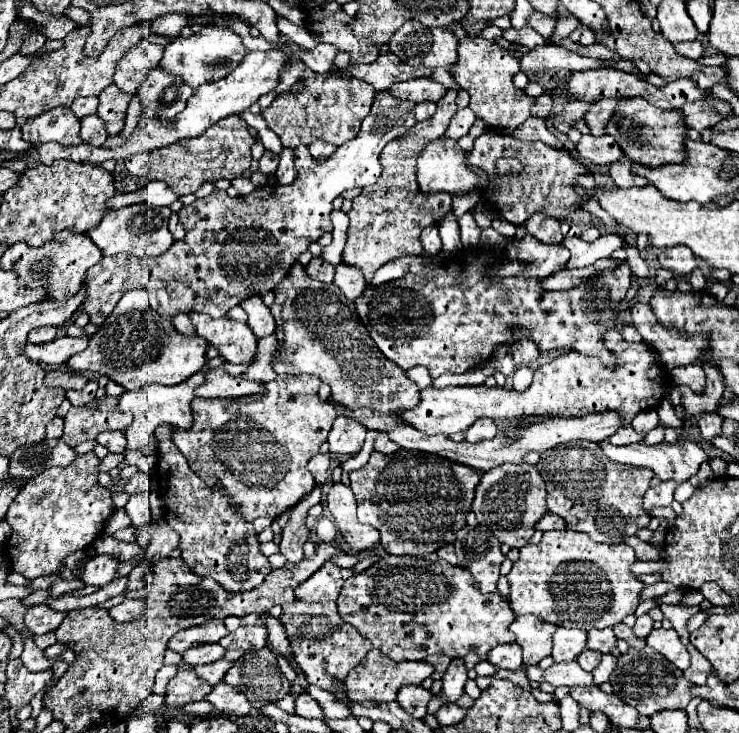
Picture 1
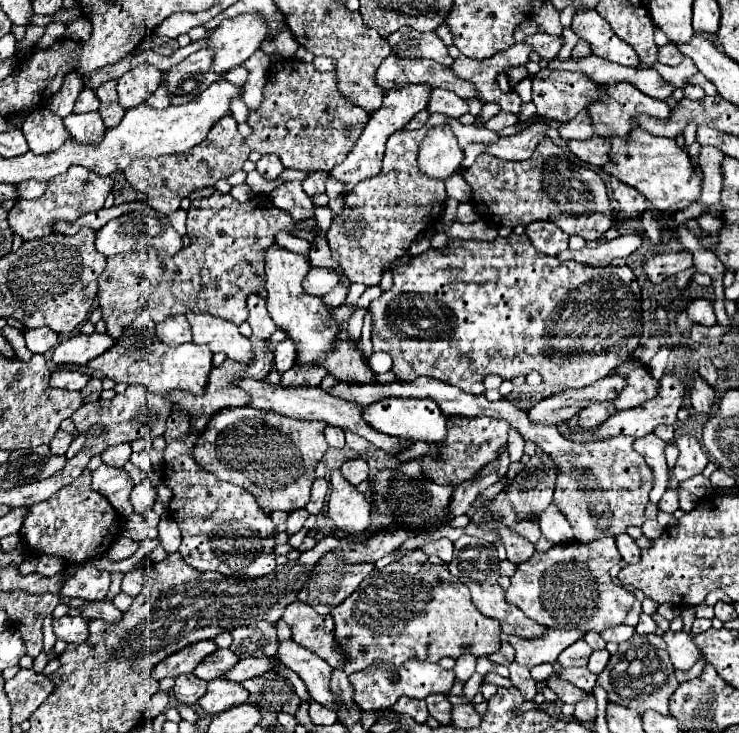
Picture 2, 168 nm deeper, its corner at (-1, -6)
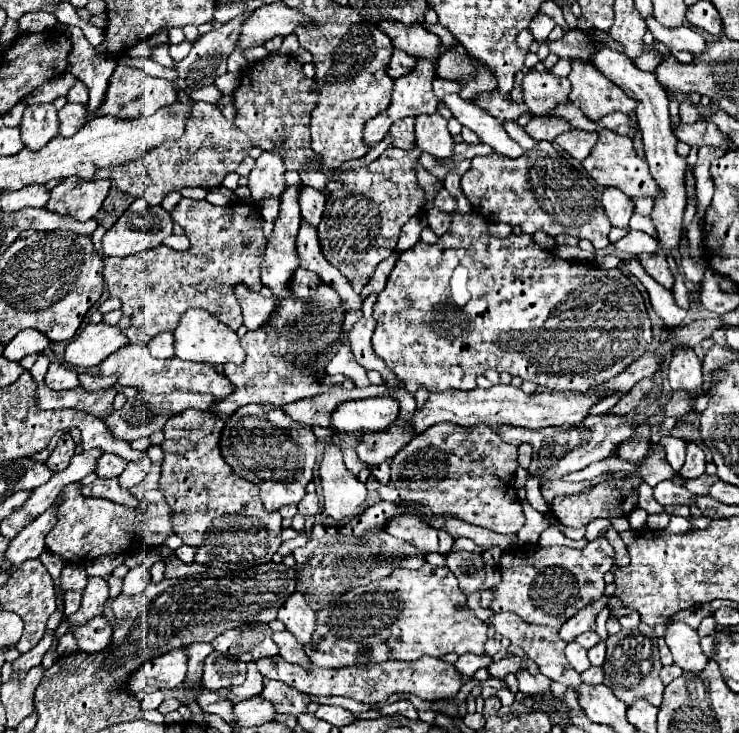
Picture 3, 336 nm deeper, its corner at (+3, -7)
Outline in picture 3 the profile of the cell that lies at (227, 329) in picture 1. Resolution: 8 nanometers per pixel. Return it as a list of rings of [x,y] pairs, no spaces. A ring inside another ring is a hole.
[[[188,310],[182,318],[178,328],[174,330],[174,346],[176,356],[182,360],[194,360],[194,362],[208,362],[208,364],[242,364],[246,354],[240,346],[240,338],[234,330],[230,330],[226,324],[222,324],[216,316],[212,316],[206,310]]]

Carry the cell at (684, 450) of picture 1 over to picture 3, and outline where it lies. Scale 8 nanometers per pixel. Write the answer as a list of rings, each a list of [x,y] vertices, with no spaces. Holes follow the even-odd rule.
[[[686,442],[686,462],[680,468],[684,478],[698,478],[706,470],[706,456],[704,450],[696,442]]]

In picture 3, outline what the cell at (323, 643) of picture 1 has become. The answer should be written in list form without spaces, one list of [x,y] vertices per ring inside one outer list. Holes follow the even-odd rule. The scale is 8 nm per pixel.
[[[294,592],[278,610],[278,620],[284,622],[286,630],[292,632],[300,644],[310,644],[316,630],[316,616],[300,592]]]

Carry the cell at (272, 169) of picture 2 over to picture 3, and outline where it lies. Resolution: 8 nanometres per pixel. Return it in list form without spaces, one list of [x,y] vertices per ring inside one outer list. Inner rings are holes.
[[[262,152],[262,156],[256,160],[250,176],[248,176],[248,188],[256,202],[266,198],[276,198],[286,190],[284,184],[284,162],[274,152]]]

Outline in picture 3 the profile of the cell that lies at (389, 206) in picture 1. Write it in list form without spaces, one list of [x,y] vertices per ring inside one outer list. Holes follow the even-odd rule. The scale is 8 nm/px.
[[[418,146],[410,152],[386,148],[382,156],[368,166],[334,176],[334,180],[340,180],[344,186],[328,196],[326,210],[318,226],[318,238],[326,260],[350,280],[356,292],[370,282],[376,266],[392,256],[402,226],[410,218],[422,216],[426,210],[426,192],[420,188],[414,170],[420,154]]]

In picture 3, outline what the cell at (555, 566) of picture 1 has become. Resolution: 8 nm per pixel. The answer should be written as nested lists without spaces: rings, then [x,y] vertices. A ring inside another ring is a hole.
[[[604,534],[586,544],[582,550],[568,546],[540,548],[538,544],[514,546],[500,558],[498,566],[502,572],[502,582],[496,586],[496,598],[490,608],[494,612],[514,612],[530,624],[562,628],[574,612],[580,612],[586,604],[592,604],[604,596],[604,574],[612,568],[612,564],[614,548],[610,548]]]

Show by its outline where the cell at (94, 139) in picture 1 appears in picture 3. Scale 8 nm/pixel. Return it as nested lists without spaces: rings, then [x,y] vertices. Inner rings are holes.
[[[66,104],[60,112],[60,134],[62,136],[74,136],[74,132],[78,132],[78,128],[82,128],[82,124],[86,124],[88,120],[88,110],[82,104]]]

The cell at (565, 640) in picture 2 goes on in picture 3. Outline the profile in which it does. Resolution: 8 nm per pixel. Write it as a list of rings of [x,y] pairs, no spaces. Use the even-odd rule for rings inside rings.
[[[603,596],[598,600],[598,602],[590,604],[586,610],[578,612],[576,616],[572,616],[572,618],[570,618],[562,628],[560,628],[560,636],[562,636],[562,640],[568,644],[568,642],[574,642],[574,638],[576,638],[576,636],[580,636],[580,634],[588,632],[588,630],[590,630],[590,626],[594,624],[594,620],[596,620],[598,612],[607,606],[609,598],[609,596]]]

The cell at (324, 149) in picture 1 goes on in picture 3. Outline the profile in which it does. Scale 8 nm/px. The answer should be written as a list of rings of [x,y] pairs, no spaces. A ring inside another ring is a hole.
[[[302,186],[300,188],[300,210],[302,210],[302,218],[312,224],[318,226],[322,220],[322,212],[326,206],[326,194],[322,194],[316,188],[310,186]]]

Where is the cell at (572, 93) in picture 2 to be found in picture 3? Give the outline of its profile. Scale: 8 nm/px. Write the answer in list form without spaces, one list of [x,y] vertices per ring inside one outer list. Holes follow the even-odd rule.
[[[532,70],[524,76],[524,104],[534,116],[548,116],[554,108],[568,104],[570,80],[548,70]]]

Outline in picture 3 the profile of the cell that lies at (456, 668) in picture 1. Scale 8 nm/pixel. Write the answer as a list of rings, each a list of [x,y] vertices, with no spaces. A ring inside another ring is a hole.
[[[468,652],[468,654],[462,654],[454,666],[458,668],[458,672],[460,672],[464,678],[472,678],[478,668],[488,668],[490,662],[492,662],[492,660],[490,660],[486,654],[478,656],[478,654],[470,654],[470,652]]]

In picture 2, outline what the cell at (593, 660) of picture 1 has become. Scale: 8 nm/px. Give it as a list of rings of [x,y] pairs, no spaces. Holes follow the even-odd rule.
[[[600,649],[600,651],[594,651],[592,655],[590,655],[590,661],[588,661],[588,669],[590,671],[594,671],[596,675],[606,667],[606,663],[608,663],[608,659],[610,659],[610,653],[606,651],[606,649]]]

